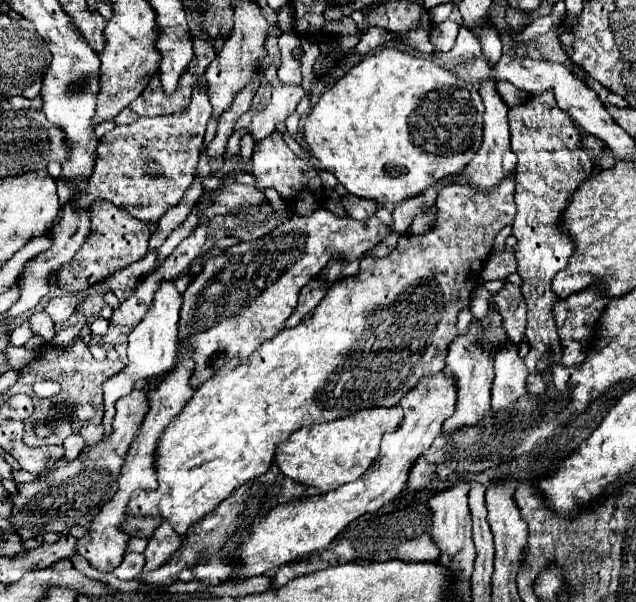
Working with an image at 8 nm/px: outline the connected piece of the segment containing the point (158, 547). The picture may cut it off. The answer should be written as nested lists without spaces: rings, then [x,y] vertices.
[[[161,522],[159,528],[155,528],[153,536],[147,540],[147,548],[143,552],[145,556],[145,570],[155,570],[163,564],[169,562],[171,554],[181,546],[183,538],[177,538],[177,534],[173,534],[173,528],[169,526],[169,522]]]

